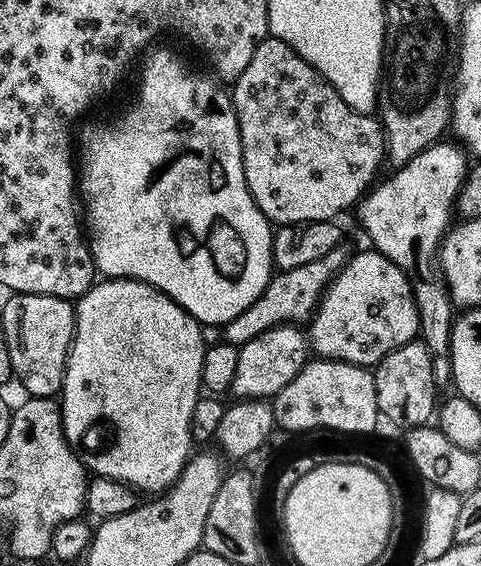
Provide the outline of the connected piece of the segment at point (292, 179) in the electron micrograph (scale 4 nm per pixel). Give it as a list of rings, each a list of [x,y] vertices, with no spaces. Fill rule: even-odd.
[[[267,37],[258,42],[256,53],[252,53],[252,61],[248,61],[248,69],[244,69],[244,73],[240,73],[240,77],[233,80],[232,98],[234,100],[234,112],[238,118],[238,128],[240,129],[246,184],[256,201],[256,205],[266,214],[271,224],[297,225],[299,223],[315,223],[321,219],[333,220],[335,217],[338,217],[334,215],[348,210],[350,206],[353,208],[367,194],[368,188],[375,182],[374,174],[377,173],[378,166],[381,165],[382,159],[384,163],[384,160],[387,158],[386,135],[382,131],[381,122],[373,114],[371,114],[372,116],[361,115],[360,112],[353,111],[342,100],[345,98],[343,98],[340,92],[316,68],[310,65],[308,61],[302,59],[283,40]]]

